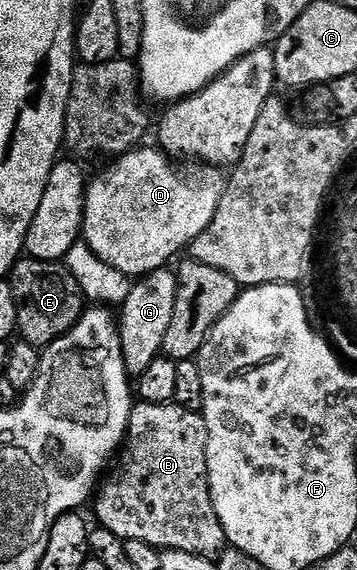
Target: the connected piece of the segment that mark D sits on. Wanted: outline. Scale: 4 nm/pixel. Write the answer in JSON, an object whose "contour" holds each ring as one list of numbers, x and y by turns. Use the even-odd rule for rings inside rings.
{"contour":[[153,145,145,146,127,150,117,160,111,161,114,163,103,172,102,178,95,182,93,179,87,185,86,207,82,217,81,237,92,252,134,280,152,273,153,270,169,267,170,261,181,250,183,253,196,240,196,236,200,236,200,232,208,228,208,224,212,224,228,181,227,175,221,169,206,168,197,182,196,179,181,174,176,167,170,166,172,158,165,150]]}

